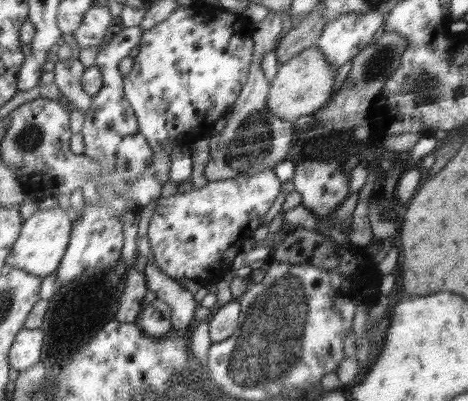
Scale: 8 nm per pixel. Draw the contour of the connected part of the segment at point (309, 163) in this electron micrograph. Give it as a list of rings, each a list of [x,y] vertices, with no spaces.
[[[308,159],[295,166],[295,173],[290,181],[294,184],[294,190],[301,194],[301,204],[319,218],[327,218],[340,208],[349,195],[349,180],[350,174],[342,173],[342,165],[338,161]]]

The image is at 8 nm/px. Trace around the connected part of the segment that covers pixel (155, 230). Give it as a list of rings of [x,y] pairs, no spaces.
[[[263,170],[249,177],[209,182],[188,193],[160,196],[156,200],[147,234],[158,268],[173,279],[193,278],[209,285],[220,281],[226,272],[232,270],[238,246],[248,238],[252,240],[252,234],[260,228],[266,212],[280,194],[280,184],[282,182],[272,170]]]

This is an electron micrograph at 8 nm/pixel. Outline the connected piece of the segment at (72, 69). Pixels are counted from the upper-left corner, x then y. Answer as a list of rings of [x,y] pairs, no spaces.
[[[73,56],[69,59],[56,59],[53,71],[54,84],[60,90],[59,92],[66,97],[69,103],[85,112],[86,115],[91,107],[92,96],[86,94],[80,84],[84,69],[82,63]]]

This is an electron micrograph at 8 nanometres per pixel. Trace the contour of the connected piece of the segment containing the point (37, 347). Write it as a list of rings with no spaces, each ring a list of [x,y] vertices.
[[[42,328],[22,329],[10,349],[10,366],[19,371],[32,368],[40,360],[42,340]]]

